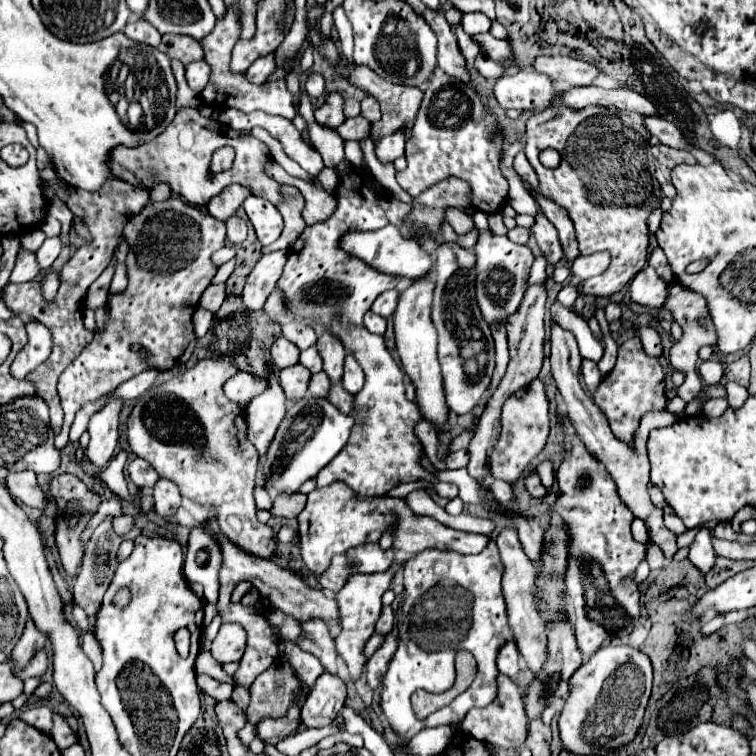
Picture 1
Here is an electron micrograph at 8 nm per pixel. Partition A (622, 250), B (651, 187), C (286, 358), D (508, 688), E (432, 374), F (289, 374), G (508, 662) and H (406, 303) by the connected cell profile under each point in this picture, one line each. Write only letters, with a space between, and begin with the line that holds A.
A B
C
D
E H
F
G

